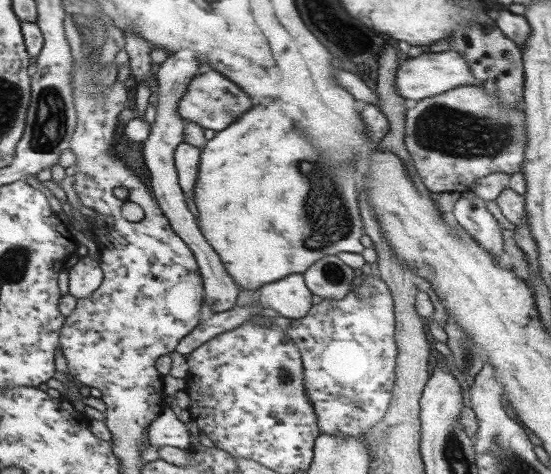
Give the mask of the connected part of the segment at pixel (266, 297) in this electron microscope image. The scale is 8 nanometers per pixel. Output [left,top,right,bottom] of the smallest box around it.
[255,274,313,320]

